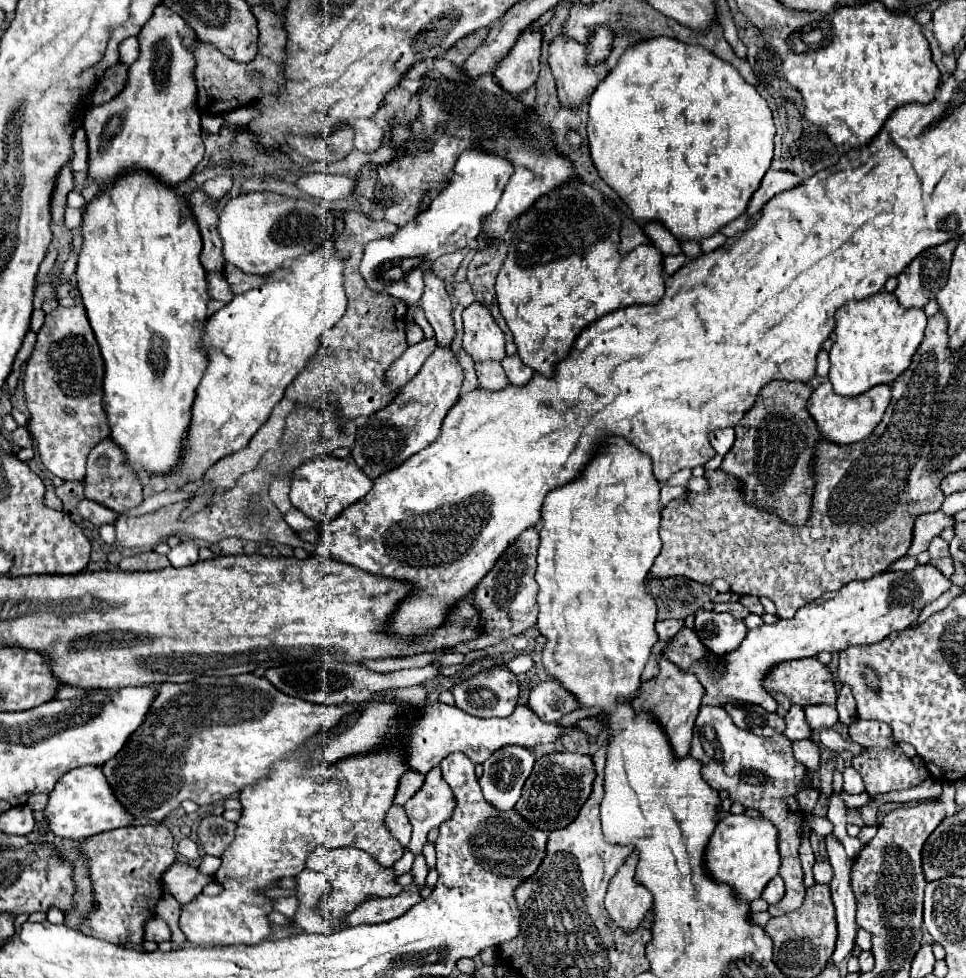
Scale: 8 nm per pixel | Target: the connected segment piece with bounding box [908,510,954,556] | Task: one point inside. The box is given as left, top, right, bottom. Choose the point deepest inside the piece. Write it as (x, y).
(926, 527)

